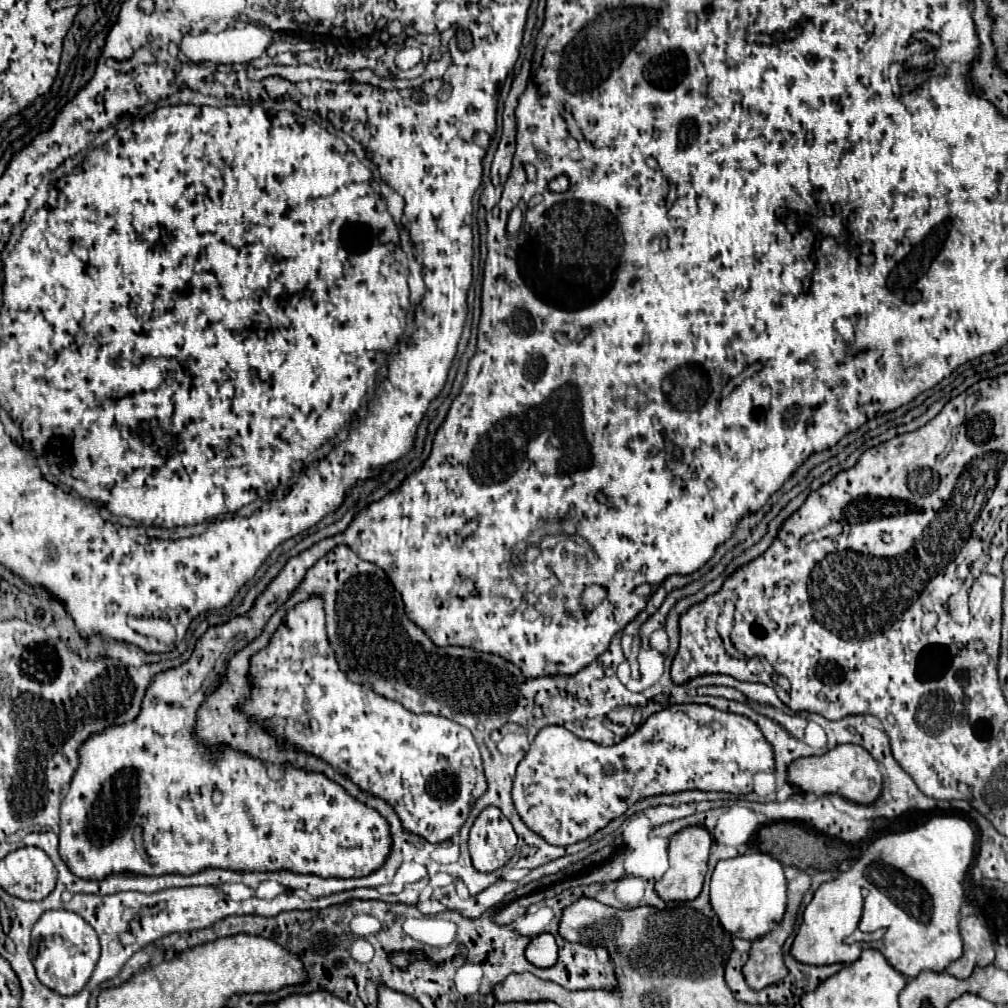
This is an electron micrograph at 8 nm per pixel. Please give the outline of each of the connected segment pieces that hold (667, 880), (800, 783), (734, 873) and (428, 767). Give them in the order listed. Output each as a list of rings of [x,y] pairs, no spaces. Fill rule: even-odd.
[[[687,827],[671,837],[669,843],[669,869],[665,875],[655,883],[655,891],[663,901],[691,901],[701,893],[703,879],[707,873],[709,849],[711,849],[711,835],[703,827]]]
[[[845,743],[845,745],[837,745],[825,755],[801,757],[795,763],[791,763],[789,783],[793,783],[805,793],[813,793],[813,795],[837,793],[853,803],[869,805],[879,797],[883,789],[883,773],[879,771],[879,763],[869,755],[869,751],[865,751],[861,745]]]
[[[749,853],[719,861],[711,875],[711,907],[725,931],[741,939],[757,939],[771,931],[771,921],[781,921],[787,905],[783,865],[767,853]]]
[[[319,597],[295,605],[269,645],[253,655],[251,663],[253,691],[243,707],[245,713],[261,719],[269,729],[277,729],[283,741],[325,759],[351,777],[361,789],[391,803],[407,831],[425,837],[429,843],[443,843],[459,833],[471,807],[487,791],[483,761],[471,731],[439,715],[411,713],[401,703],[377,695],[367,685],[351,683],[347,675],[339,671],[333,649],[329,647],[323,601]]]

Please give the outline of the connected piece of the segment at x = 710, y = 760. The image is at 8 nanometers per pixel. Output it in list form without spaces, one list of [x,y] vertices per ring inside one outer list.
[[[669,705],[659,713],[653,713],[633,735],[627,735],[621,743],[607,747],[579,739],[559,725],[543,727],[517,765],[513,803],[519,817],[533,833],[551,845],[571,845],[591,837],[645,797],[689,789],[745,795],[753,791],[755,773],[775,773],[773,747],[757,723],[745,715],[725,713],[709,705]]]

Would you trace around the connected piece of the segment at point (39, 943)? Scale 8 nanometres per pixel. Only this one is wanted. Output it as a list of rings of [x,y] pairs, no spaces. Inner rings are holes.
[[[45,911],[41,919],[35,923],[31,931],[31,959],[35,965],[35,971],[39,975],[39,981],[49,987],[51,991],[59,995],[75,995],[79,993],[85,983],[89,981],[97,961],[99,961],[99,939],[95,929],[77,913],[71,911]],[[37,933],[49,933],[43,935],[43,939],[35,937]]]

